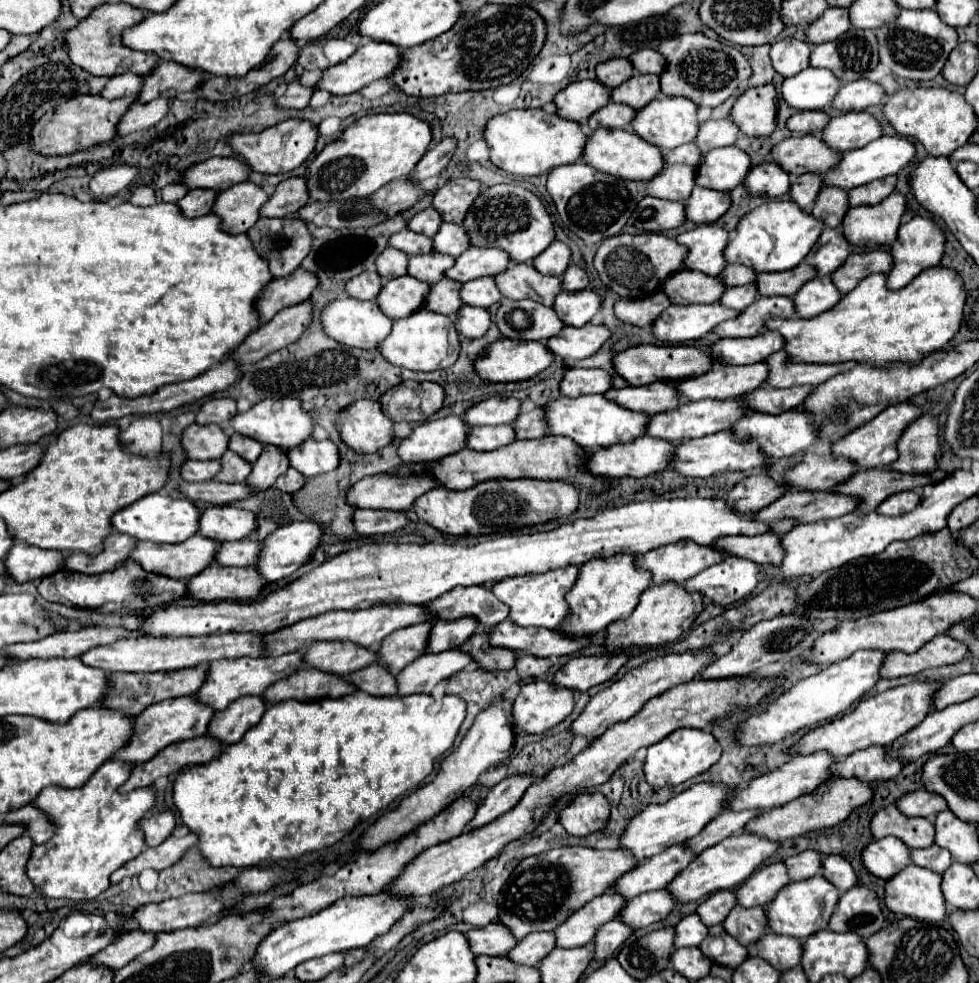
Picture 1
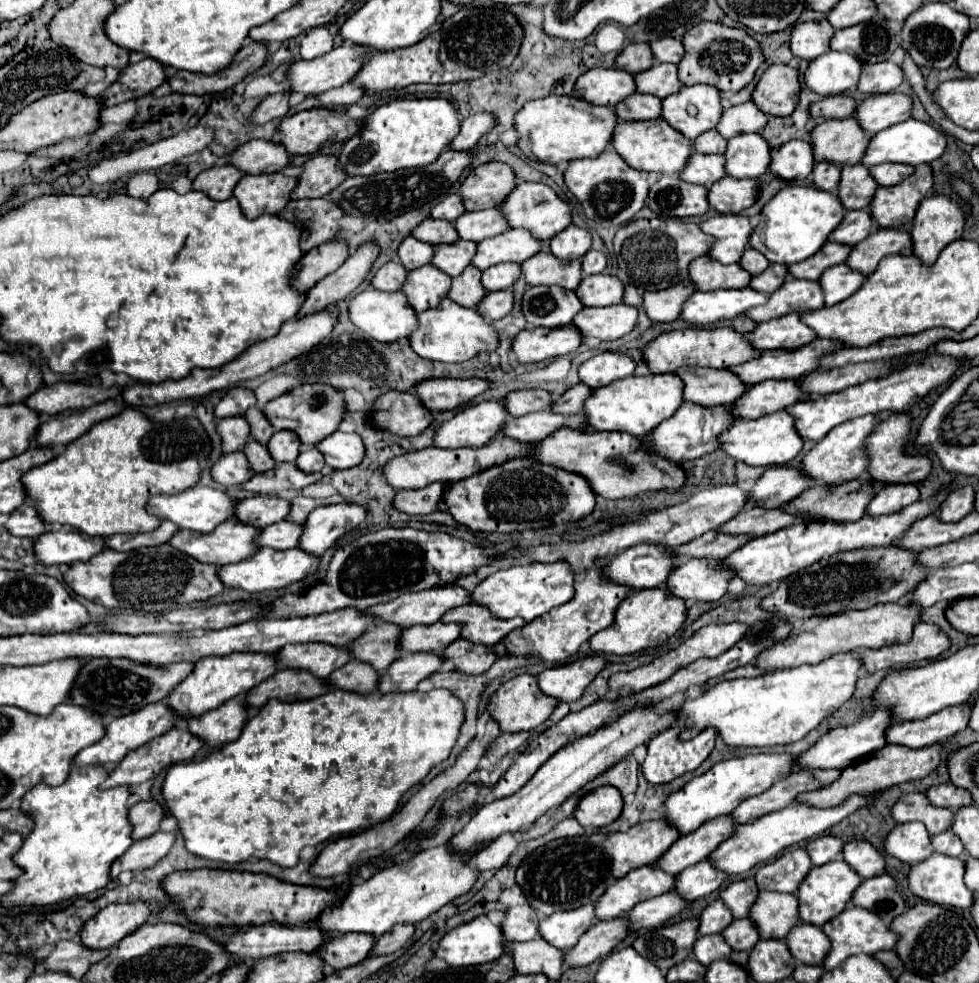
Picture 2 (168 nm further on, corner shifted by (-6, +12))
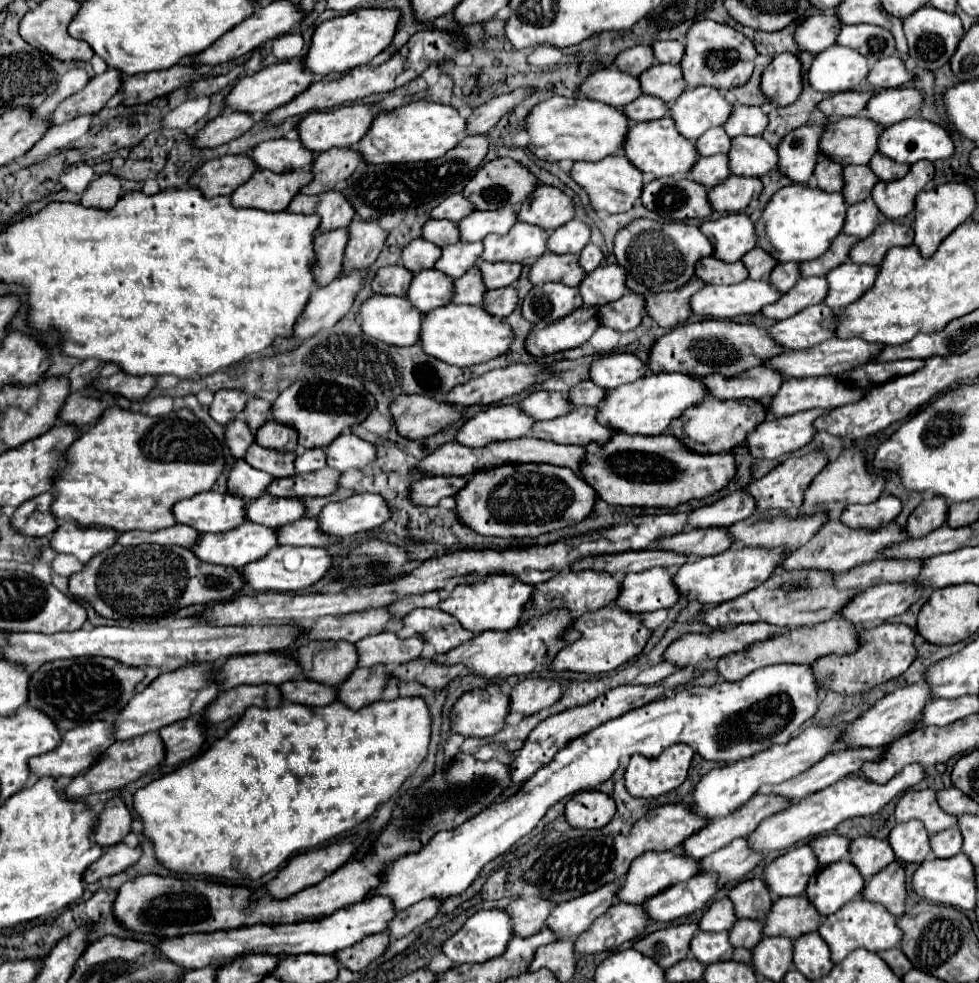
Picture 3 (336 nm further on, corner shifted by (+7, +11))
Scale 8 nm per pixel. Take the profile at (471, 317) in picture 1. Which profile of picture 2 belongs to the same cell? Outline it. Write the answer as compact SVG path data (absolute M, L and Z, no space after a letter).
M503 289L503 291L487 293L483 297L481 305L477 307L477 311L483 313L483 317L487 317L487 321L497 321L497 319L503 319L507 313L511 313L513 305L515 305L513 291Z

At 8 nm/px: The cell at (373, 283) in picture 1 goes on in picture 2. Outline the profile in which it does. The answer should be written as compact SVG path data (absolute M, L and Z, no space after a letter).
M387 263L383 265L377 275L373 277L373 287L381 289L381 291L401 291L405 279L407 279L407 269L403 269L401 263Z

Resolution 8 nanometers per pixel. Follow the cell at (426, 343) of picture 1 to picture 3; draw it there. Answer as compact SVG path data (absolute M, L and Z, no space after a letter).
M446 304L424 314L418 340L424 354L452 366L474 366L488 362L504 354L510 342L512 330L500 318L486 314L482 306L458 306L458 304Z

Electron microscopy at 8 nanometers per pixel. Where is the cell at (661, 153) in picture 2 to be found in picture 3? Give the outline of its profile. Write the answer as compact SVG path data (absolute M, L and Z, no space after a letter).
M664 116L662 120L652 120L652 122L640 122L632 124L628 128L624 146L622 146L626 158L634 162L634 166L640 172L652 172L656 178L658 176L674 176L674 174L686 174L692 164L698 158L698 152L694 144L686 138L682 138L674 126L674 120L670 116Z

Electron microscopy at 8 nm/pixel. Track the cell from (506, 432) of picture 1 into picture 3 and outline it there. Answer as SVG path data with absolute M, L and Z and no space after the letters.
M572 408L568 414L554 420L538 420L530 428L532 438L550 440L556 444L586 446L590 442L604 442L610 438L610 430L596 422L596 408Z

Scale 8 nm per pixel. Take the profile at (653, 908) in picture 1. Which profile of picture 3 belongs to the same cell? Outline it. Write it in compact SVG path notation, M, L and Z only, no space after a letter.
M744 838L730 842L728 846L716 850L714 854L700 860L702 874L716 874L718 886L726 886L734 880L740 880L744 874L754 870L762 862L764 854L754 854L748 850Z

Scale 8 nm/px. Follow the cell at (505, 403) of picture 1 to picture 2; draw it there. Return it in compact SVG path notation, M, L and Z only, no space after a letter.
M525 389L525 391L509 393L503 405L507 407L509 415L521 417L535 411L547 411L551 407L551 401L553 401L553 395L545 389Z

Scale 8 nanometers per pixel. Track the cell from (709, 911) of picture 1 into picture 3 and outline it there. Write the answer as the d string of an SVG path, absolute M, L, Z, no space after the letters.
M752 878L736 884L728 892L728 898L734 904L736 918L754 918L754 920L758 916L762 920L772 902L772 894L766 890L766 884L760 878Z

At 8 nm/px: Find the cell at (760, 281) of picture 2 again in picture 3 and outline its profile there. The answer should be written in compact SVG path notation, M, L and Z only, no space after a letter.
M778 262L774 266L774 270L770 272L770 276L768 276L768 282L774 288L778 288L780 294L784 294L784 292L788 292L796 284L798 278L800 278L800 274L798 274L798 264L796 262L788 262L788 264Z

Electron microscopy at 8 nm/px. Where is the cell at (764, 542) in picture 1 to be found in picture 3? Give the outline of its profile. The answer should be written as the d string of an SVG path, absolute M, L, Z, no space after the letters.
M640 550L640 552L622 552L612 556L598 556L598 558L586 558L582 562L574 564L574 570L582 568L594 568L594 570L608 570L612 574L628 574L628 572L640 572L654 566L676 566L680 568L690 558L680 552L672 550Z

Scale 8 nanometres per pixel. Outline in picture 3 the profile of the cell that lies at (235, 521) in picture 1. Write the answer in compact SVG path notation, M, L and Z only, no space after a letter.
M264 494L246 502L246 520L268 528L278 528L296 522L302 518L302 514L304 506L298 498L274 498L270 494Z

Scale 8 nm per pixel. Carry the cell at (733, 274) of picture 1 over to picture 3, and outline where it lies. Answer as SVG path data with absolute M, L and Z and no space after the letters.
M752 248L742 256L742 264L746 266L752 280L762 280L776 266L774 258L770 258L762 248Z

